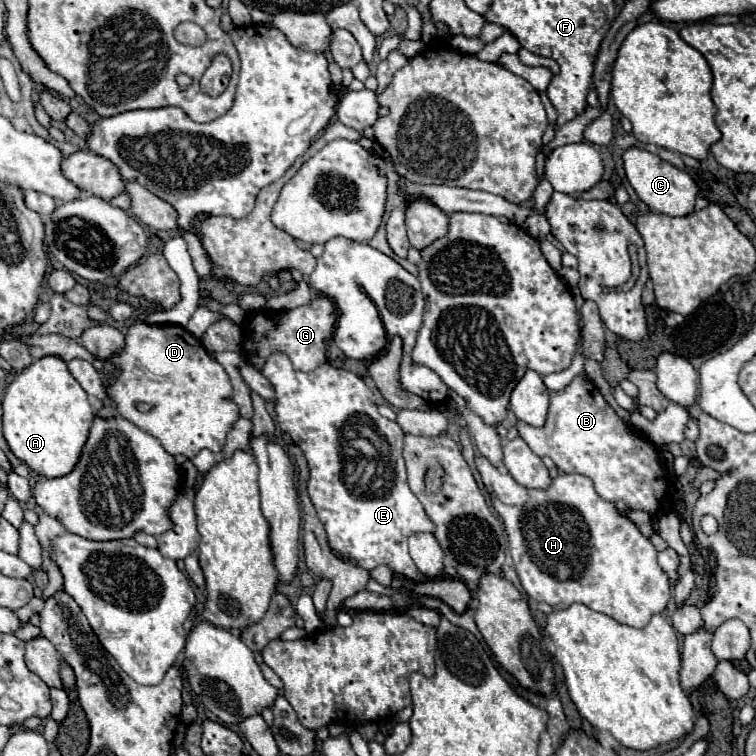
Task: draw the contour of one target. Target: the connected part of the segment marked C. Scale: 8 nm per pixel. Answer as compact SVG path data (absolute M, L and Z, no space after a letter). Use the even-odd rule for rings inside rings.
M628 148L622 156L624 160L624 172L630 182L630 186L636 190L638 198L652 210L668 216L686 216L694 210L694 200L698 194L696 182L690 178L690 174L678 170L676 166L662 160L658 154L652 154L642 148Z

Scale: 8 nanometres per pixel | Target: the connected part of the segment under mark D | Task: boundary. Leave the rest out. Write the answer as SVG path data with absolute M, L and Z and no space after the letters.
M134 322L128 332L126 332L126 348L114 356L108 362L96 360L84 346L76 344L74 340L58 334L48 334L48 336L28 336L24 342L30 346L30 352L34 358L44 358L44 356L58 356L62 360L72 360L72 358L82 358L90 360L100 372L110 376L110 398L116 402L116 412L142 428L144 432L150 432L166 452L172 456L186 456L194 458L202 448L208 448L212 452L220 452L226 440L226 434L230 428L240 420L240 408L232 400L232 386L228 380L228 374L224 368L206 352L206 348L200 344L198 338L194 338L190 332L186 332L182 326L152 326L146 322Z

